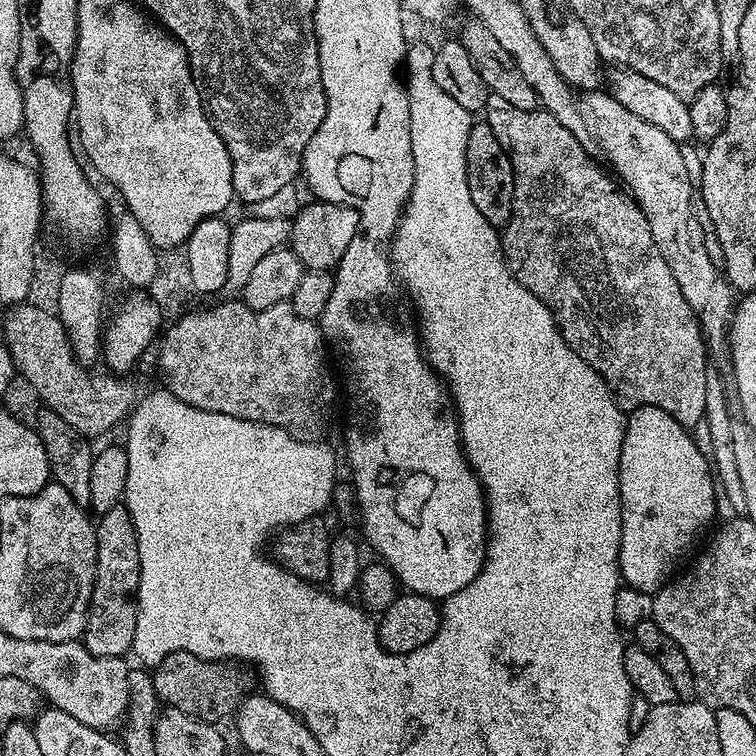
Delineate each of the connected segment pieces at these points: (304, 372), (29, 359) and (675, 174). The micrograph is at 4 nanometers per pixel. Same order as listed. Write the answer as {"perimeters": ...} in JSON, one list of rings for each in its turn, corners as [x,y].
{"perimeters":[[[[243,299],[228,300],[225,304],[218,304],[214,308],[208,308],[205,312],[190,312],[181,320],[170,325],[163,333],[160,344],[160,372],[164,375],[163,387],[173,392],[182,402],[194,406],[198,410],[210,410],[214,414],[226,414],[234,418],[249,420],[255,424],[269,424],[275,428],[281,428],[291,434],[296,440],[323,441],[328,427],[332,424],[332,407],[336,404],[336,384],[332,381],[332,368],[328,365],[329,349],[320,332],[317,321],[302,318],[302,314],[294,314],[291,303],[285,302],[278,306],[270,306],[266,310],[254,310],[246,306]]],[[[21,302],[7,309],[8,317],[4,320],[4,336],[2,343],[8,348],[12,355],[12,367],[17,373],[24,375],[24,380],[36,391],[36,396],[41,400],[47,411],[58,414],[65,422],[70,422],[78,434],[89,438],[100,436],[108,432],[116,423],[127,421],[130,413],[138,403],[136,388],[120,374],[113,374],[111,371],[103,370],[97,376],[91,376],[89,369],[79,364],[74,358],[74,350],[70,346],[70,338],[66,338],[66,330],[62,326],[60,317],[55,311],[44,308],[35,308],[32,302]]],[[[611,91],[583,93],[579,105],[594,144],[604,151],[605,158],[612,163],[611,171],[642,210],[650,226],[650,234],[654,234],[658,254],[666,258],[666,266],[670,266],[670,274],[674,274],[682,290],[682,298],[690,302],[690,310],[694,310],[700,323],[711,363],[727,365],[730,360],[728,328],[732,324],[734,289],[706,250],[706,228],[694,199],[690,174],[686,174],[686,166],[682,163],[681,145],[670,138],[666,130],[658,130],[658,126],[650,126],[650,122],[638,118],[638,114],[630,114],[622,102],[612,97]]]]}

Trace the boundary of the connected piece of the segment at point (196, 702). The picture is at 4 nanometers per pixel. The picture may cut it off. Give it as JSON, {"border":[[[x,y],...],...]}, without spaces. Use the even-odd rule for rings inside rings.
{"border":[[[172,650],[161,656],[164,657],[160,665],[150,672],[161,705],[177,708],[199,720],[221,722],[227,716],[229,719],[249,695],[248,676],[239,663],[198,658],[183,650]]]}

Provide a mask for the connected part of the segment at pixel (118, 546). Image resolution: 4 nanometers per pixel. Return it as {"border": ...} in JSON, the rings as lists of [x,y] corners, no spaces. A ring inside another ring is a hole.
{"border":[[[123,506],[108,508],[96,525],[96,569],[94,586],[90,594],[90,606],[82,643],[95,656],[127,657],[136,642],[138,622],[138,586],[140,563],[138,562],[138,538],[128,509]]]}

